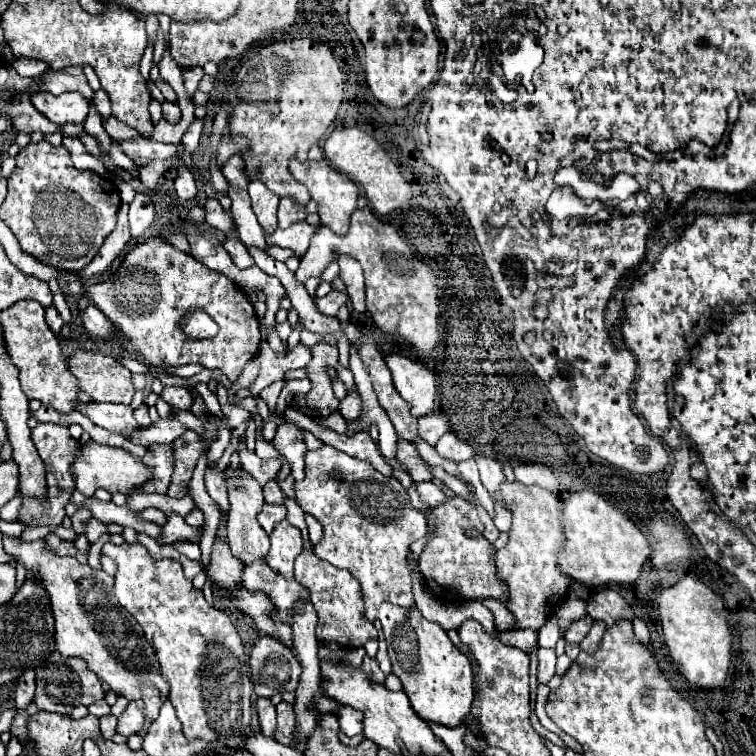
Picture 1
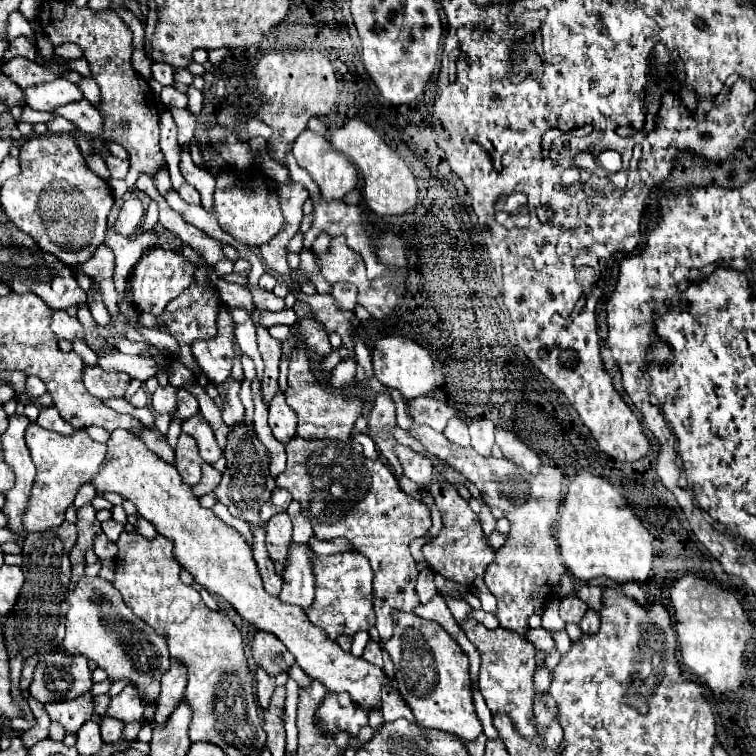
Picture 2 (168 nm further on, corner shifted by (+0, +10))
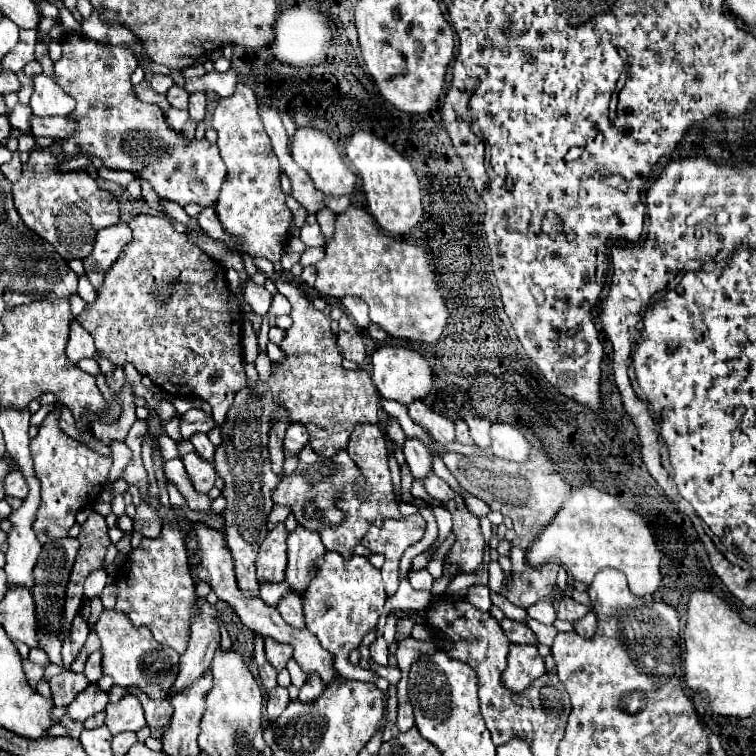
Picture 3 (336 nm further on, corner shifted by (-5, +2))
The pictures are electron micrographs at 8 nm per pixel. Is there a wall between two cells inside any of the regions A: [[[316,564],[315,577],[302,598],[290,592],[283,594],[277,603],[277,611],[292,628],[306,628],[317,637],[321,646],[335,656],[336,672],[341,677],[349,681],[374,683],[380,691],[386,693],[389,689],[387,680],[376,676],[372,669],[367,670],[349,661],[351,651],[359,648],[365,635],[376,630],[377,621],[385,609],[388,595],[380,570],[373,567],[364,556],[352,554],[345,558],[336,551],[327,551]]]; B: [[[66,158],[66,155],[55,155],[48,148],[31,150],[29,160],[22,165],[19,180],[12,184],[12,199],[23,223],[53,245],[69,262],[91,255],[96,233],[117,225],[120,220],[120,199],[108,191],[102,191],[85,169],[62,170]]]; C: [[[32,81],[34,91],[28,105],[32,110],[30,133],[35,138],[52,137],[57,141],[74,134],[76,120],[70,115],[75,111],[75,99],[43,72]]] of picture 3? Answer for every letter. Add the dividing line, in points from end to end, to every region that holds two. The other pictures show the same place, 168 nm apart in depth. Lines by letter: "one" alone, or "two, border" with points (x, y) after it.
A: two, border (302, 598), (301, 603), (306, 627)
B: one
C: two, border (32, 115), (51, 115), (69, 116)

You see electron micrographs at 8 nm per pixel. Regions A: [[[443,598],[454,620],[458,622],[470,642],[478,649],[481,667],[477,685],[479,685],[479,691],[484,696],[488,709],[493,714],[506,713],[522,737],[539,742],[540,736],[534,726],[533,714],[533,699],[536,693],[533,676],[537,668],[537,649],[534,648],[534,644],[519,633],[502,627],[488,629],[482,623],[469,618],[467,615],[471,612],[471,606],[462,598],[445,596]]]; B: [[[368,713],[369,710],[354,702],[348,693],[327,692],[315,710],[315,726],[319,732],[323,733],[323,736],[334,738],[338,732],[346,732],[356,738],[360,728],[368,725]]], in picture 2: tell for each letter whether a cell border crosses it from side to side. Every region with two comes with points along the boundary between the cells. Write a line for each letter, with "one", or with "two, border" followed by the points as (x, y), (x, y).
A: one
B: one

